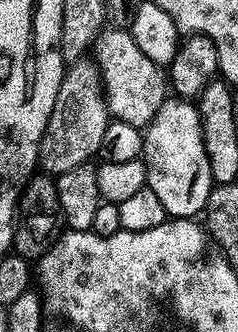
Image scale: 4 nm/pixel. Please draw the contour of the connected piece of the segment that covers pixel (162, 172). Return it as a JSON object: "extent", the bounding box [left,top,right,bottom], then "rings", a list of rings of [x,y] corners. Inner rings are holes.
{"extent":[141,97,216,219],"rings":[[[179,97],[167,98],[144,129],[141,158],[146,165],[147,184],[152,193],[160,197],[167,216],[189,219],[205,212],[206,202],[216,184],[204,149],[202,118],[193,102]]]}

